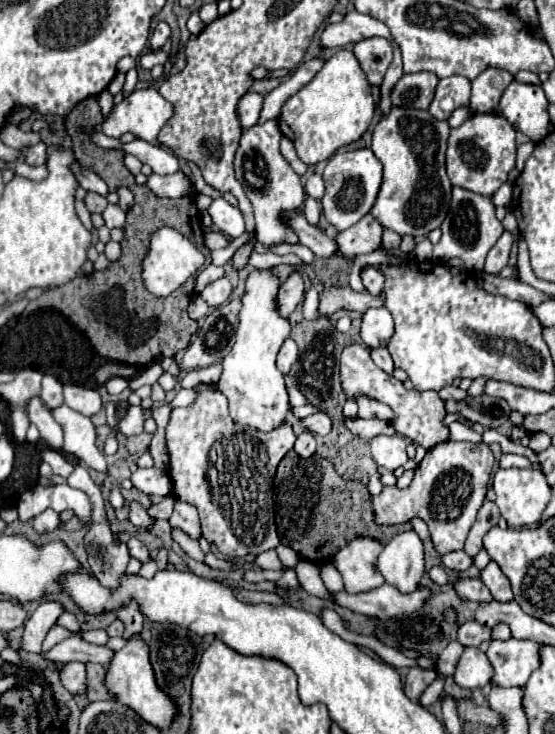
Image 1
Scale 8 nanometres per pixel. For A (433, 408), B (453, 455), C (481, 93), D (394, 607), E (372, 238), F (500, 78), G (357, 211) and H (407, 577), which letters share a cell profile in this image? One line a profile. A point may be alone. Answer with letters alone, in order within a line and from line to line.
A
B
C F
D
E
G
H

